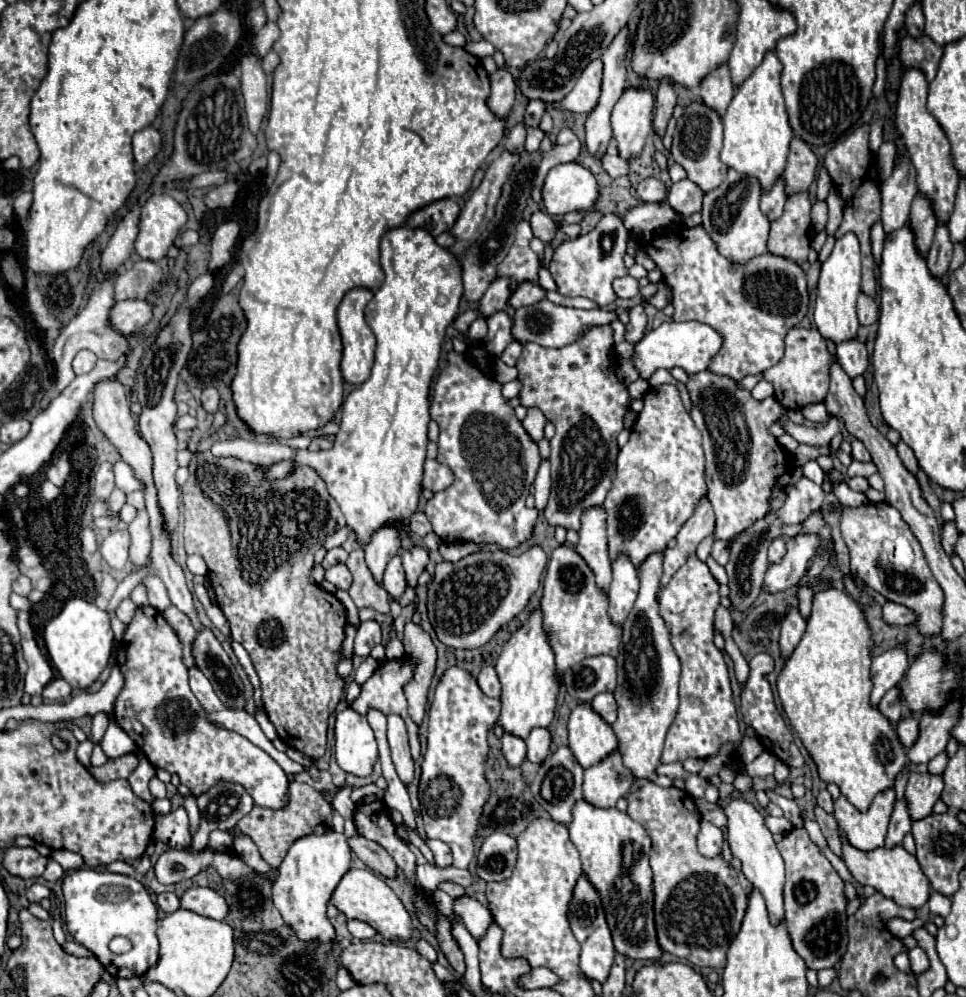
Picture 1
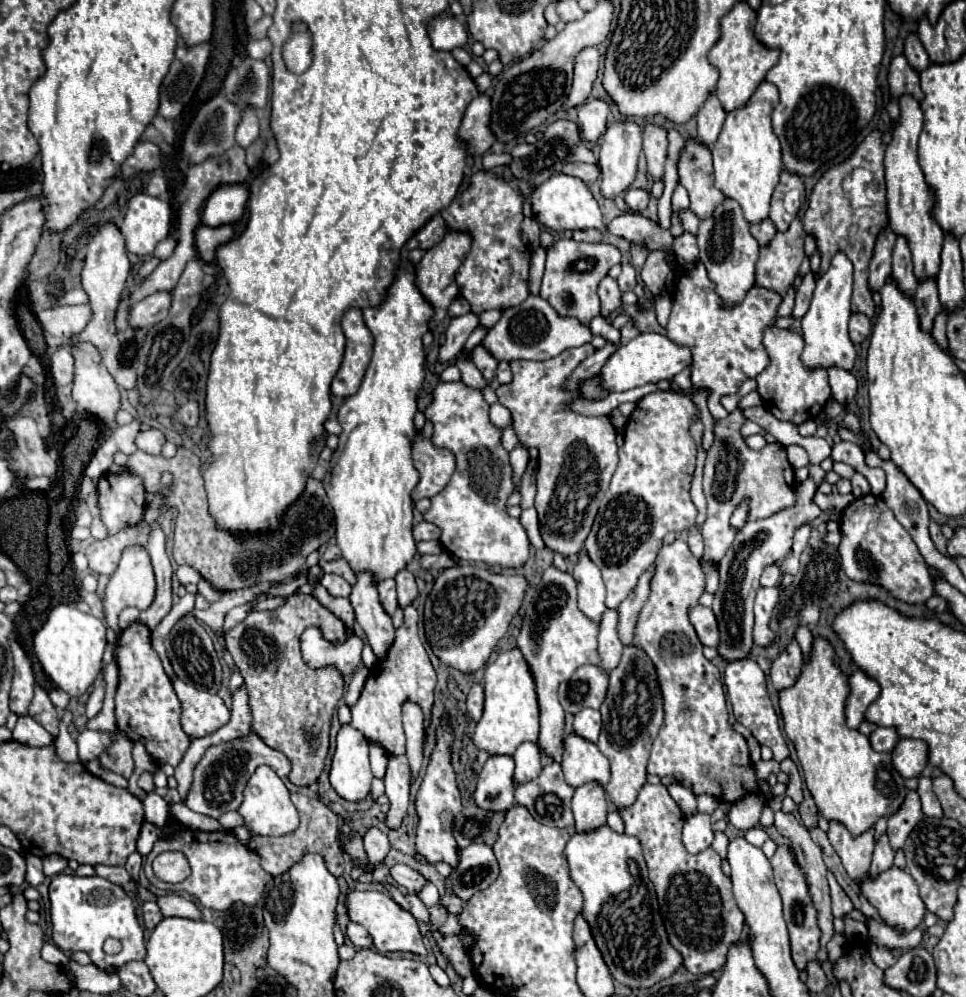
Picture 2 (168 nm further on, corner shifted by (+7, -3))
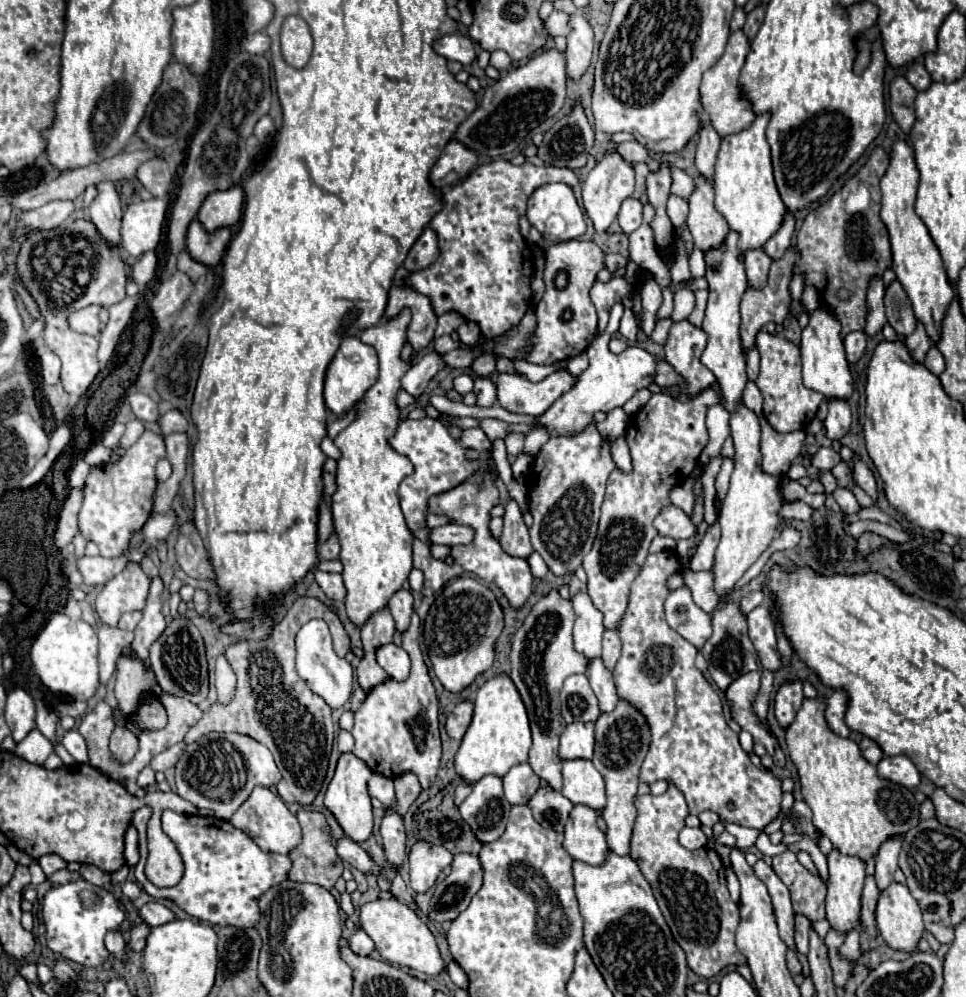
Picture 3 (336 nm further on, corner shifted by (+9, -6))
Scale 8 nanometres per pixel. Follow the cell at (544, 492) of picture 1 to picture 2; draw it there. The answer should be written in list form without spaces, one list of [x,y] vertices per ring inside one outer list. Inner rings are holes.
[[[535,508],[523,510],[523,514],[521,514],[521,524],[523,524],[525,530],[527,530],[529,542],[531,542],[535,548],[543,548],[543,540],[541,540],[541,534],[539,534],[539,522],[537,522],[537,510],[535,510]]]

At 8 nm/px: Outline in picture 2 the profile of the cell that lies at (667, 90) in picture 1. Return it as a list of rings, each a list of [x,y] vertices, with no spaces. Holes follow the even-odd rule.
[[[647,122],[643,128],[643,152],[647,156],[647,170],[657,180],[663,178],[667,156],[667,132],[663,126]]]

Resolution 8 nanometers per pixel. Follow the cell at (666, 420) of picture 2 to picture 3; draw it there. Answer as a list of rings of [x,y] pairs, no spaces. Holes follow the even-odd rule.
[[[711,387],[687,403],[663,393],[655,393],[651,395],[649,403],[631,417],[625,439],[633,457],[633,471],[621,473],[615,469],[609,475],[597,539],[593,549],[583,559],[583,569],[589,577],[589,595],[595,607],[603,613],[605,629],[617,629],[617,623],[627,609],[631,583],[639,575],[641,565],[647,559],[649,545],[657,535],[653,519],[671,503],[671,487],[683,483],[695,471],[697,459],[709,443],[709,433],[705,427],[707,409],[719,401],[719,393]]]

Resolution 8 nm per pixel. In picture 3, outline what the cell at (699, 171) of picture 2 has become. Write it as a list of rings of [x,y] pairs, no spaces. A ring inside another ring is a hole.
[[[695,177],[697,189],[689,199],[689,215],[687,225],[693,235],[695,247],[703,253],[711,249],[719,249],[729,233],[727,221],[713,205],[713,185],[707,183],[703,177]]]

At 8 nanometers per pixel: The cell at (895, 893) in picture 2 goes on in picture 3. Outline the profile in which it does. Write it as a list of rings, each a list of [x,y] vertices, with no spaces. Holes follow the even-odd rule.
[[[891,883],[877,903],[877,927],[881,939],[895,951],[911,953],[923,937],[921,909],[901,883]]]

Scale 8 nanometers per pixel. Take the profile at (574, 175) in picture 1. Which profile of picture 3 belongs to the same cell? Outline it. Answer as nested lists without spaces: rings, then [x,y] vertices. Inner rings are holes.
[[[551,183],[551,185],[541,185],[539,189],[533,191],[533,195],[529,197],[529,205],[527,205],[527,219],[533,227],[537,227],[541,231],[541,235],[553,243],[561,243],[561,241],[569,241],[569,239],[579,239],[587,225],[583,219],[583,211],[577,205],[577,199],[571,191],[569,185],[565,183]]]

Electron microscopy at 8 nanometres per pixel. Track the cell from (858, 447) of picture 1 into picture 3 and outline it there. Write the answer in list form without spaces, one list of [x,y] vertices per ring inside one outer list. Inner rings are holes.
[[[819,447],[817,453],[811,457],[811,465],[817,467],[819,471],[829,471],[839,461],[841,461],[839,453],[835,449],[831,449],[831,447]]]

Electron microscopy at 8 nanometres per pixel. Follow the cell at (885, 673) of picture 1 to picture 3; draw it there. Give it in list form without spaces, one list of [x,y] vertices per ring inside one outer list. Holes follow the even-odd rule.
[[[835,691],[825,705],[825,719],[829,729],[839,735],[839,737],[847,737],[849,735],[849,727],[845,725],[843,717],[845,717],[845,709],[847,709],[847,695],[843,691]]]

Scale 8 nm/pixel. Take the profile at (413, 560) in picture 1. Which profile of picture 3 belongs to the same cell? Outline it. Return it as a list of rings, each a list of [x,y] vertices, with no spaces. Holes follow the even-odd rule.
[[[405,589],[397,591],[389,601],[389,611],[391,611],[393,619],[395,619],[395,629],[399,633],[403,633],[409,627],[411,613],[413,613],[413,597],[411,597],[411,593],[405,591]]]

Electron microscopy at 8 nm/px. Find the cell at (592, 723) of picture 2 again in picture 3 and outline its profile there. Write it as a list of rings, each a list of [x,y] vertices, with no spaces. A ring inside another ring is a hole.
[[[571,723],[563,731],[559,757],[567,759],[591,759],[595,747],[593,723]]]

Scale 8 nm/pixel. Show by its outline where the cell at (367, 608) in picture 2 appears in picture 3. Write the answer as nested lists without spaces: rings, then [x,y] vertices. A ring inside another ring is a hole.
[[[393,643],[383,645],[381,649],[377,649],[377,663],[395,681],[403,681],[409,675],[409,665],[411,665],[409,655],[401,647],[397,647]]]

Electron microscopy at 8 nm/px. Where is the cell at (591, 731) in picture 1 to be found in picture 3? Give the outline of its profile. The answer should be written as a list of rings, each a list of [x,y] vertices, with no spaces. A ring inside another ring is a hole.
[[[575,759],[563,763],[563,797],[573,805],[587,805],[595,811],[605,807],[605,783],[591,761]]]

